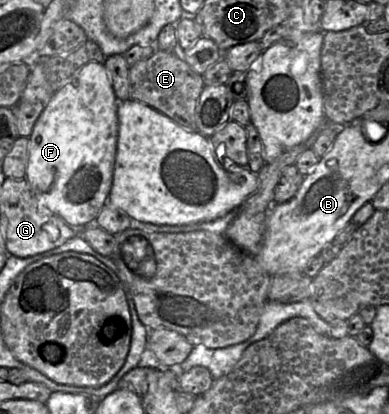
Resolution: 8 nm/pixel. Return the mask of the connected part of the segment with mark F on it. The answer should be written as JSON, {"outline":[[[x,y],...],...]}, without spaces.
{"outline":[[[103,62],[88,63],[81,67],[81,69],[74,76],[72,76],[71,79],[69,79],[57,92],[55,92],[51,100],[45,105],[44,110],[37,119],[33,127],[33,131],[29,136],[25,180],[29,183],[31,189],[36,192],[36,198],[40,205],[43,205],[49,209],[52,213],[60,217],[70,226],[85,226],[86,224],[93,224],[100,211],[108,201],[108,196],[113,181],[113,171],[117,152],[118,102],[119,101],[115,96],[110,77]]]}

